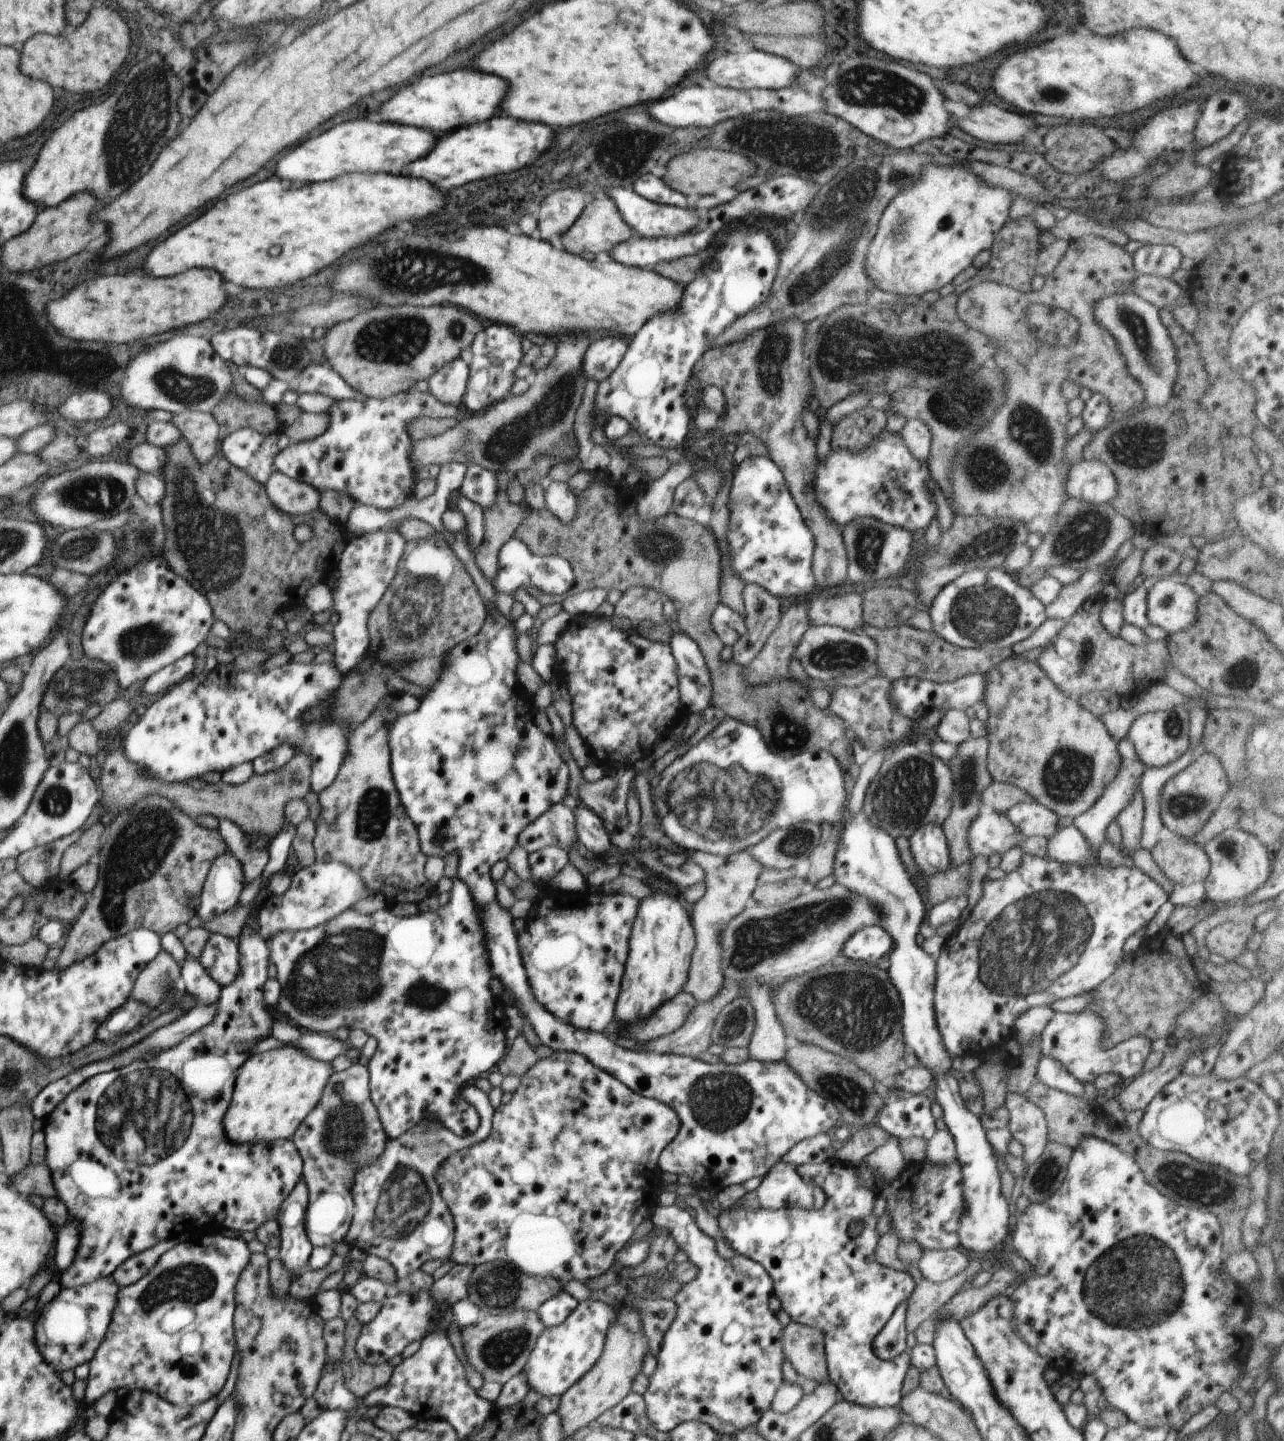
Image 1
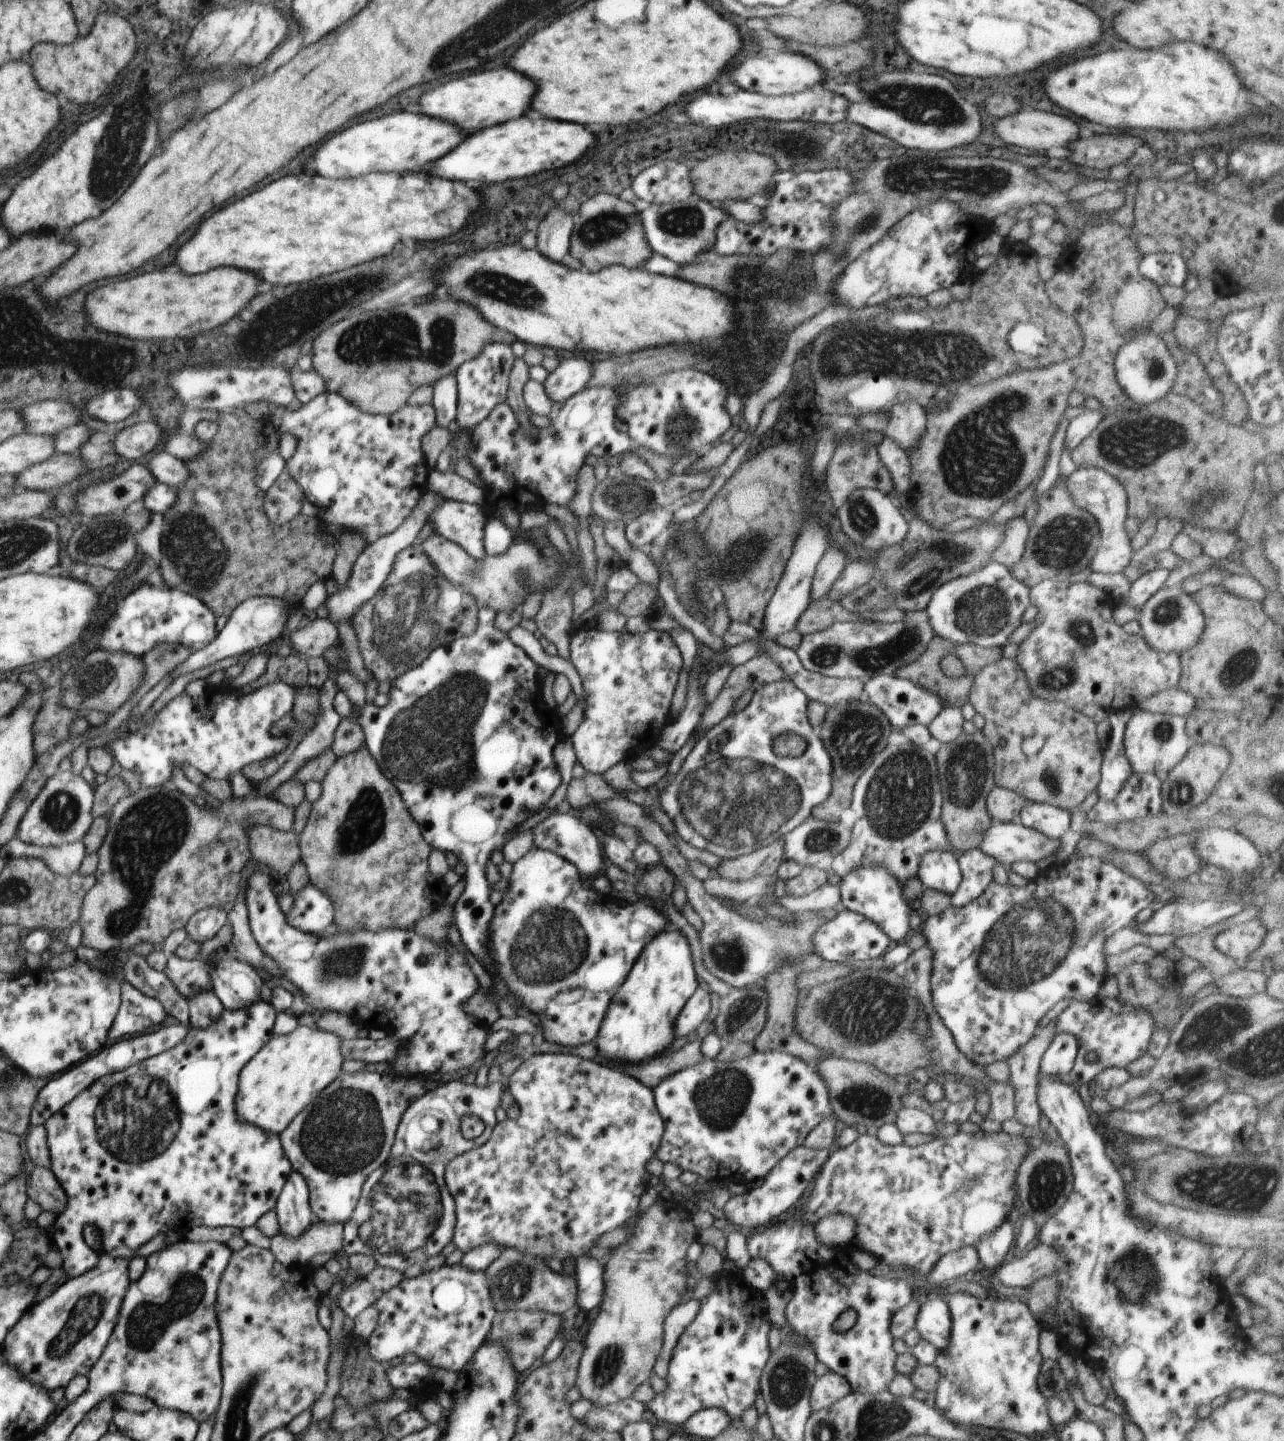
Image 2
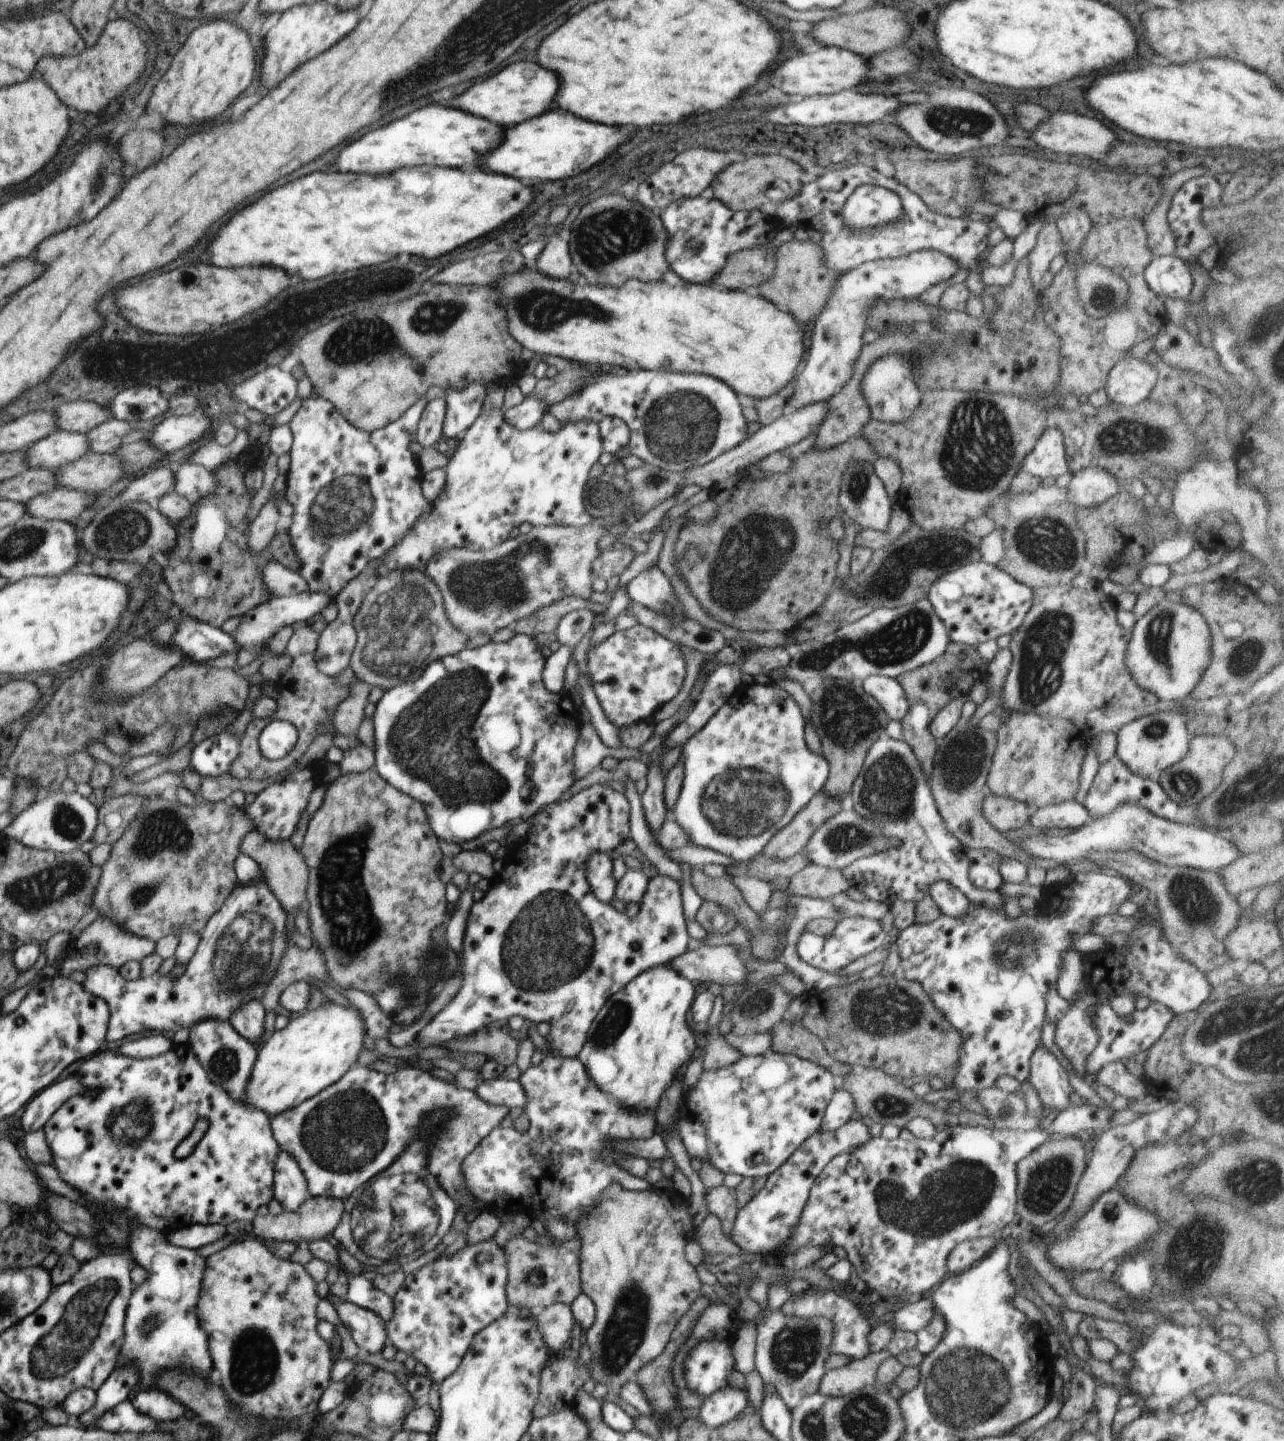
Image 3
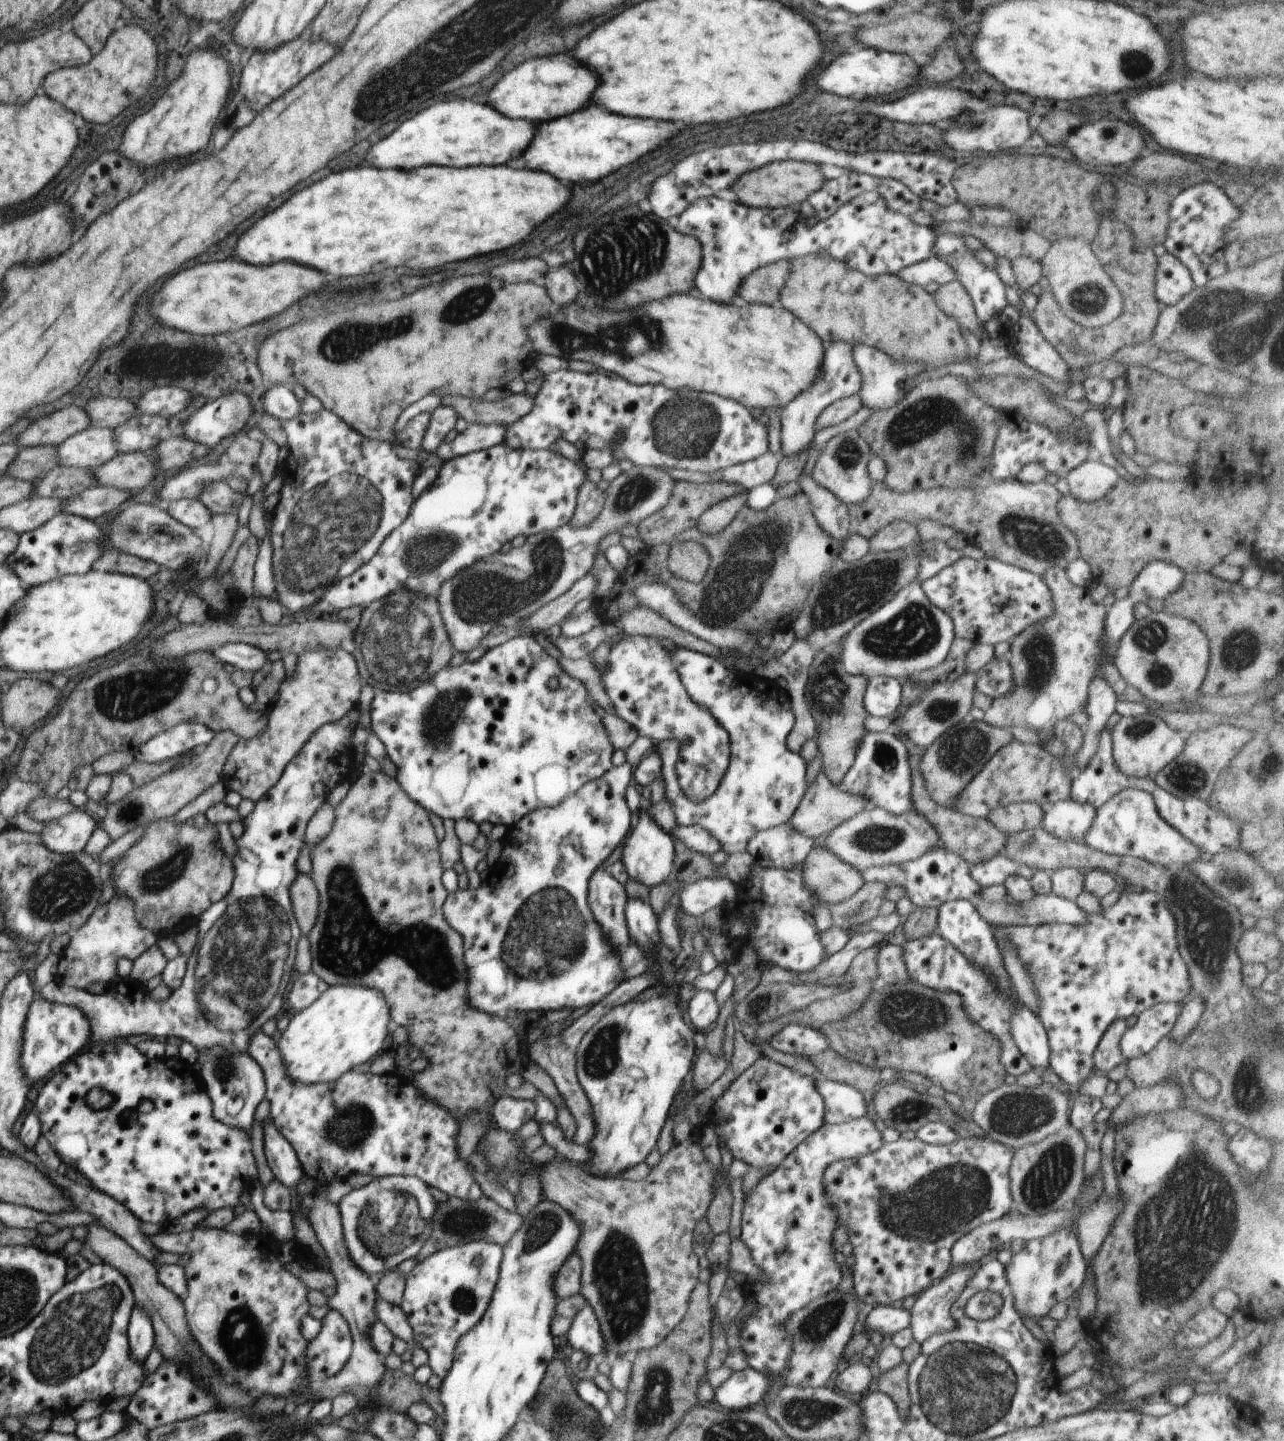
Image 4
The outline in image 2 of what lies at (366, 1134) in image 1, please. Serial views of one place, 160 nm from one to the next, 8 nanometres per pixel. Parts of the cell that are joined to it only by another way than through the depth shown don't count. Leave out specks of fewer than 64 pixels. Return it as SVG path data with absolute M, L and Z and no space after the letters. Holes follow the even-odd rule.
M342 1072L296 1118L286 1126L278 1136L284 1154L291 1162L294 1171L298 1171L307 1182L309 1203L314 1220L327 1223L344 1224L352 1211L357 1207L364 1181L371 1172L390 1161L391 1148L395 1142L395 1134L406 1109L412 1101L418 1100L426 1093L436 1090L440 1081L403 1077L394 1073Z

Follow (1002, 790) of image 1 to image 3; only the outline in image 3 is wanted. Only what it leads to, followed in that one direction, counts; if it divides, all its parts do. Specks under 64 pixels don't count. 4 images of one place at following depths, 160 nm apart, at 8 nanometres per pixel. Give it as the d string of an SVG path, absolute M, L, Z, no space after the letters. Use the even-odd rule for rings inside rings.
M988 793L983 804L983 818L996 830L1015 833L1016 830L1029 825L1029 806L1023 801L1016 801L1004 796Z

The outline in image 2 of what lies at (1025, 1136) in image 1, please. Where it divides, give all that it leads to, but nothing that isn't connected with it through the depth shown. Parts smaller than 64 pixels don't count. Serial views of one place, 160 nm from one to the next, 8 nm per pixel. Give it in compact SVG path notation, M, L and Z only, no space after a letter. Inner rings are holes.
M1057 1018L1036 1032L1030 1042L1018 1049L1008 1060L1015 1094L1015 1118L1024 1127L1037 1125L1042 1117L1037 1103L1037 1081L1041 1058L1057 1033Z

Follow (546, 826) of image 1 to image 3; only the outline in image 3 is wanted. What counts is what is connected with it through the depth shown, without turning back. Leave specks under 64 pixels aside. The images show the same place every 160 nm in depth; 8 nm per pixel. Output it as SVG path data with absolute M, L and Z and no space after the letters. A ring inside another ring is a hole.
M596 852L586 860L586 880L592 893L602 902L610 902L615 896L613 861L609 854Z

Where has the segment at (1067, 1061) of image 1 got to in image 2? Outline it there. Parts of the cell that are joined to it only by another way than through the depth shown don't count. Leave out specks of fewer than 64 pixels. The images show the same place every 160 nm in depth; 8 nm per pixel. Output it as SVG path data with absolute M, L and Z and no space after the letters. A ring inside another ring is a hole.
M1098 996L1091 998L1089 1001L1080 1002L1073 1001L1057 1018L1057 1033L1066 1031L1076 1035L1079 1038L1079 1047L1075 1063L1069 1072L1067 1079L1070 1082L1078 1082L1079 1085L1096 1078L1100 1072L1108 1067L1125 1068L1130 1062L1134 1062L1136 1058L1146 1054L1151 1036L1155 1031L1155 1020L1153 1014L1148 1009L1137 1009L1134 1005L1127 1005L1120 998L1104 998L1099 1000ZM1094 1054L1094 1058L1090 1060L1088 1056Z

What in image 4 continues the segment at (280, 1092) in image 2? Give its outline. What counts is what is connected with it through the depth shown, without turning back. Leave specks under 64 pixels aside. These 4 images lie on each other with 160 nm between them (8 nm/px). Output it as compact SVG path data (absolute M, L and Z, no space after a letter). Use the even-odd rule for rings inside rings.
M329 986L322 995L290 1020L288 1028L282 1032L282 1036L276 1044L282 1062L286 1064L286 1076L296 1084L322 1084L322 1082L334 1082L359 1064L368 1062L370 1058L377 1057L387 1050L388 1024L390 1020L390 1006L382 992L366 986Z

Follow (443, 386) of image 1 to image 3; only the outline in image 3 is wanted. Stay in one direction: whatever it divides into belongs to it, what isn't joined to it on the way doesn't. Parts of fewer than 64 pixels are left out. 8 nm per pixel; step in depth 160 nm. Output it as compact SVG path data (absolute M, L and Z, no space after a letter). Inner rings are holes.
M436 398L429 401L420 418L420 426L416 432L416 441L423 447L437 446L441 441L442 426L444 426L444 418L446 416L446 400L445 398Z

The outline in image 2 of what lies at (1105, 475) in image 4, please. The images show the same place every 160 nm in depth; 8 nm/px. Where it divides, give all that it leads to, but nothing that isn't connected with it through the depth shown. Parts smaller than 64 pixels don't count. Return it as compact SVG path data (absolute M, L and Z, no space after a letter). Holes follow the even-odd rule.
M1098 467L1077 468L1066 480L1066 492L1077 507L1089 512L1096 519L1101 538L1099 547L1091 560L1093 572L1116 574L1130 564L1134 553L1131 540L1128 539L1124 522L1126 522L1127 496L1121 482Z

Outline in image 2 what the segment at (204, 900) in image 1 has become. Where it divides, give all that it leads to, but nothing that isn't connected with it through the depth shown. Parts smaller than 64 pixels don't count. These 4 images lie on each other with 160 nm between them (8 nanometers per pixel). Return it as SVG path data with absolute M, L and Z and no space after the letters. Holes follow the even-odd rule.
M220 907L198 911L190 917L185 926L187 936L194 942L202 943L214 938L222 926L228 924L227 914Z

